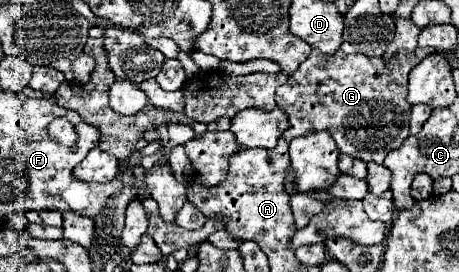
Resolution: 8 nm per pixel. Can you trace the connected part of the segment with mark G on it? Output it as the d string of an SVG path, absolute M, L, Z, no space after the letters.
M416 47L416 53L398 53L396 57L392 57L392 61L384 61L384 57L346 55L344 51L324 55L318 49L312 49L308 59L288 77L284 85L280 85L280 89L276 89L276 105L288 115L288 129L282 133L282 139L290 143L292 139L310 135L314 131L328 131L336 141L340 153L366 163L382 163L384 157L392 149L398 149L410 135L412 105L406 101L408 73L424 55L428 55L428 51Z

